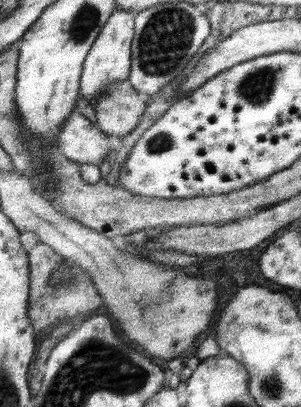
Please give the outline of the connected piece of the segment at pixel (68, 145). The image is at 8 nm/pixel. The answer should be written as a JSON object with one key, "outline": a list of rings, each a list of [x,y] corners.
{"outline":[[[72,113],[70,119],[58,127],[55,145],[70,161],[99,167],[113,152],[116,141],[103,133],[97,123],[80,113]]]}

